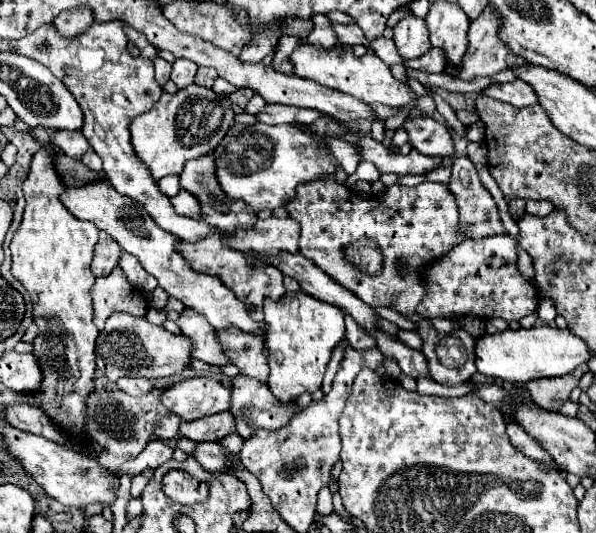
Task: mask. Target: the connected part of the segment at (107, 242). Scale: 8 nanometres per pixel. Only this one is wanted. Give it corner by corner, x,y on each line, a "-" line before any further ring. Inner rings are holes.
101,231
99,243
95,247
95,257
93,257
93,263
91,263
93,275
95,277
109,275
119,265
119,255
121,255
121,247
113,239
109,239
109,235
105,235

